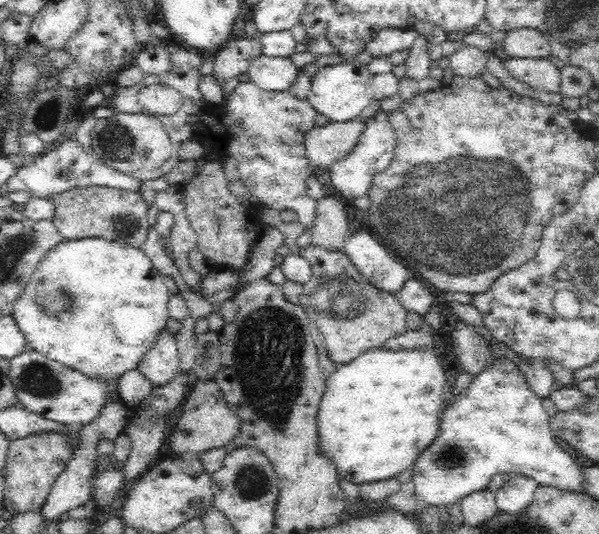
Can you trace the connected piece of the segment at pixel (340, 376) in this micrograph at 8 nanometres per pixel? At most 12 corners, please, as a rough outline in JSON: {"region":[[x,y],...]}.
{"region":[[369,349],[326,379],[323,450],[362,484],[439,435],[452,363]]}

